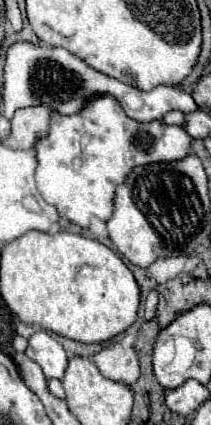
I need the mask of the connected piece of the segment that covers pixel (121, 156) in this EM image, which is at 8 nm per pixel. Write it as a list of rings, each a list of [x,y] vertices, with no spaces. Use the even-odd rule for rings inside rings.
[[[94,95],[86,99],[82,111],[76,115],[60,115],[58,111],[52,111],[48,135],[38,139],[34,145],[36,159],[38,159],[36,185],[44,201],[54,205],[60,217],[88,229],[94,217],[102,221],[108,221],[112,217],[116,187],[124,183],[126,175],[134,167],[156,163],[156,161],[178,161],[190,153],[190,141],[192,137],[186,133],[184,127],[166,125],[164,121],[150,121],[150,123],[134,121],[124,113],[116,97]]]

